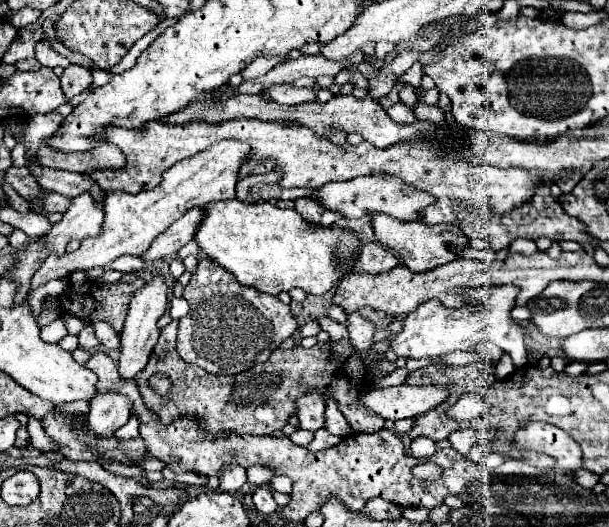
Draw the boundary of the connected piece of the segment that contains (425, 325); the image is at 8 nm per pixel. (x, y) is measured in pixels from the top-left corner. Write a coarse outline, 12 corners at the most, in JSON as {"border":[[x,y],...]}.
{"border":[[519,289],[463,293],[477,305],[437,299],[403,319],[389,343],[397,357],[473,351],[493,341],[527,365],[521,325],[511,319]]}

